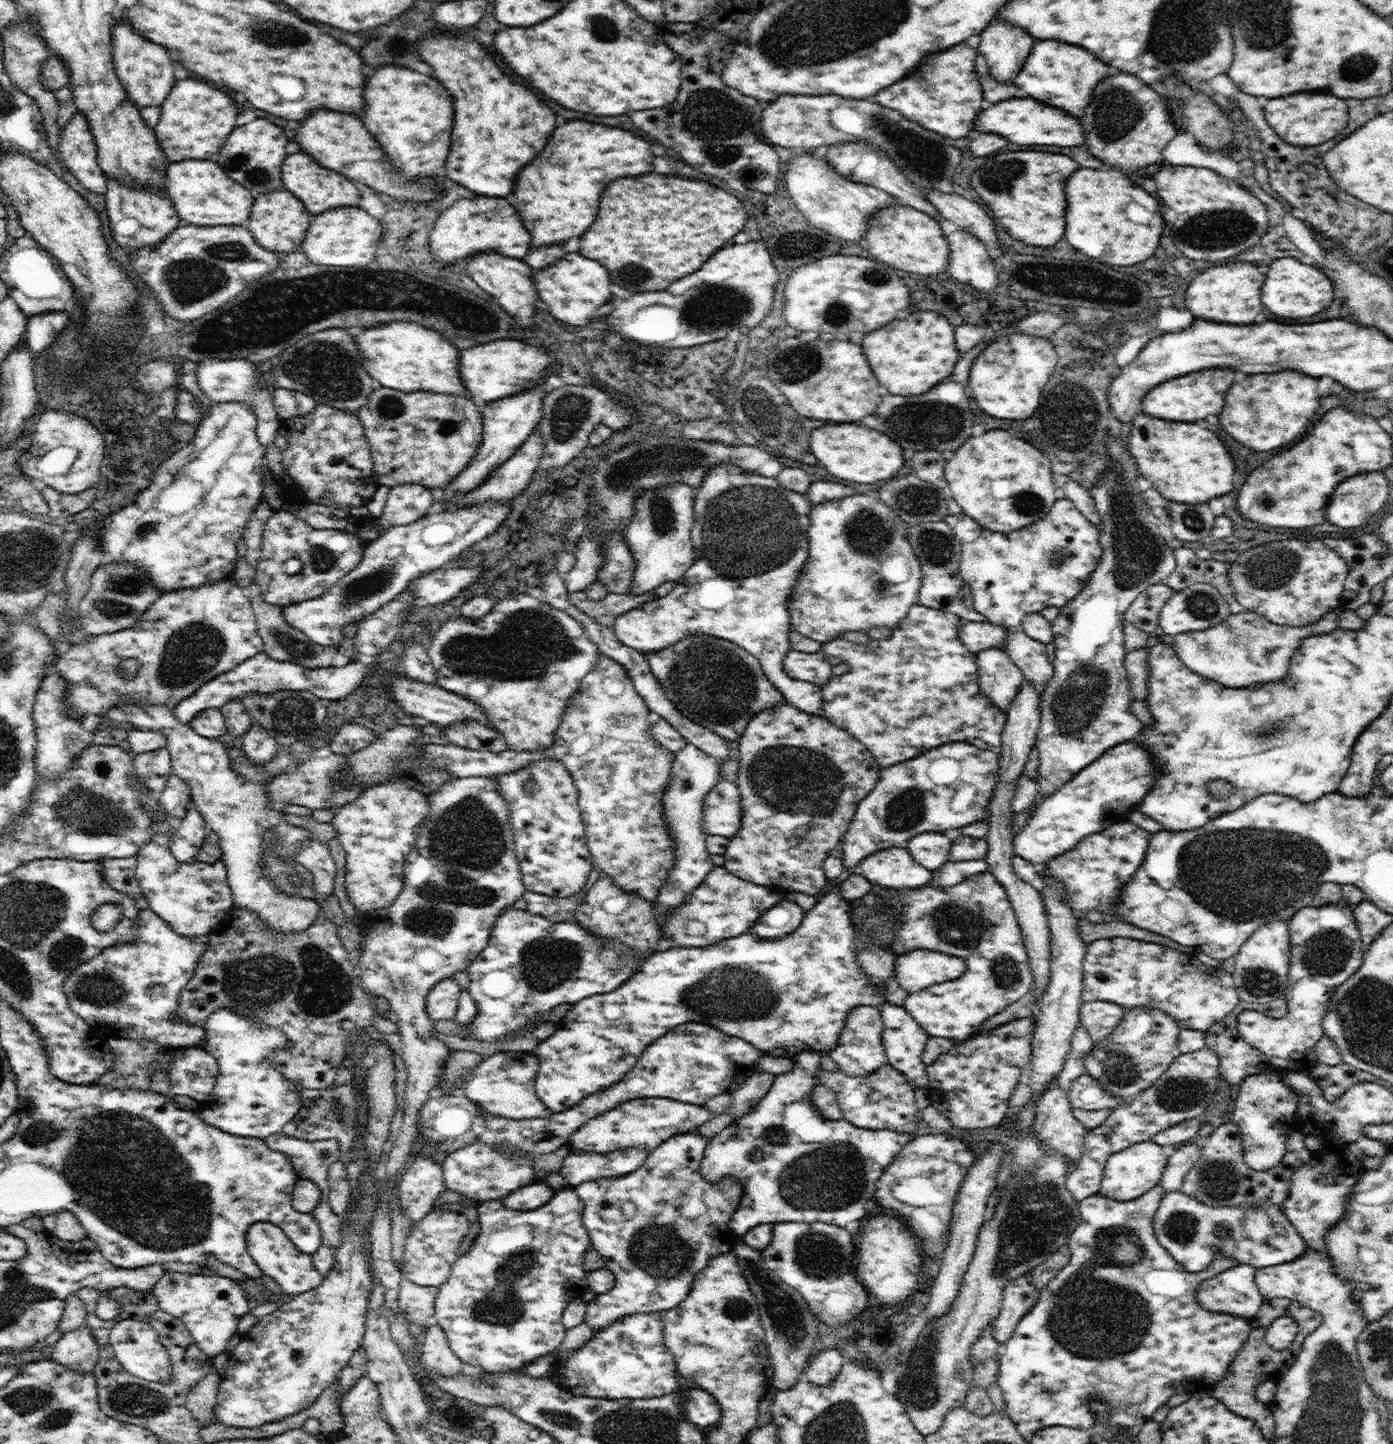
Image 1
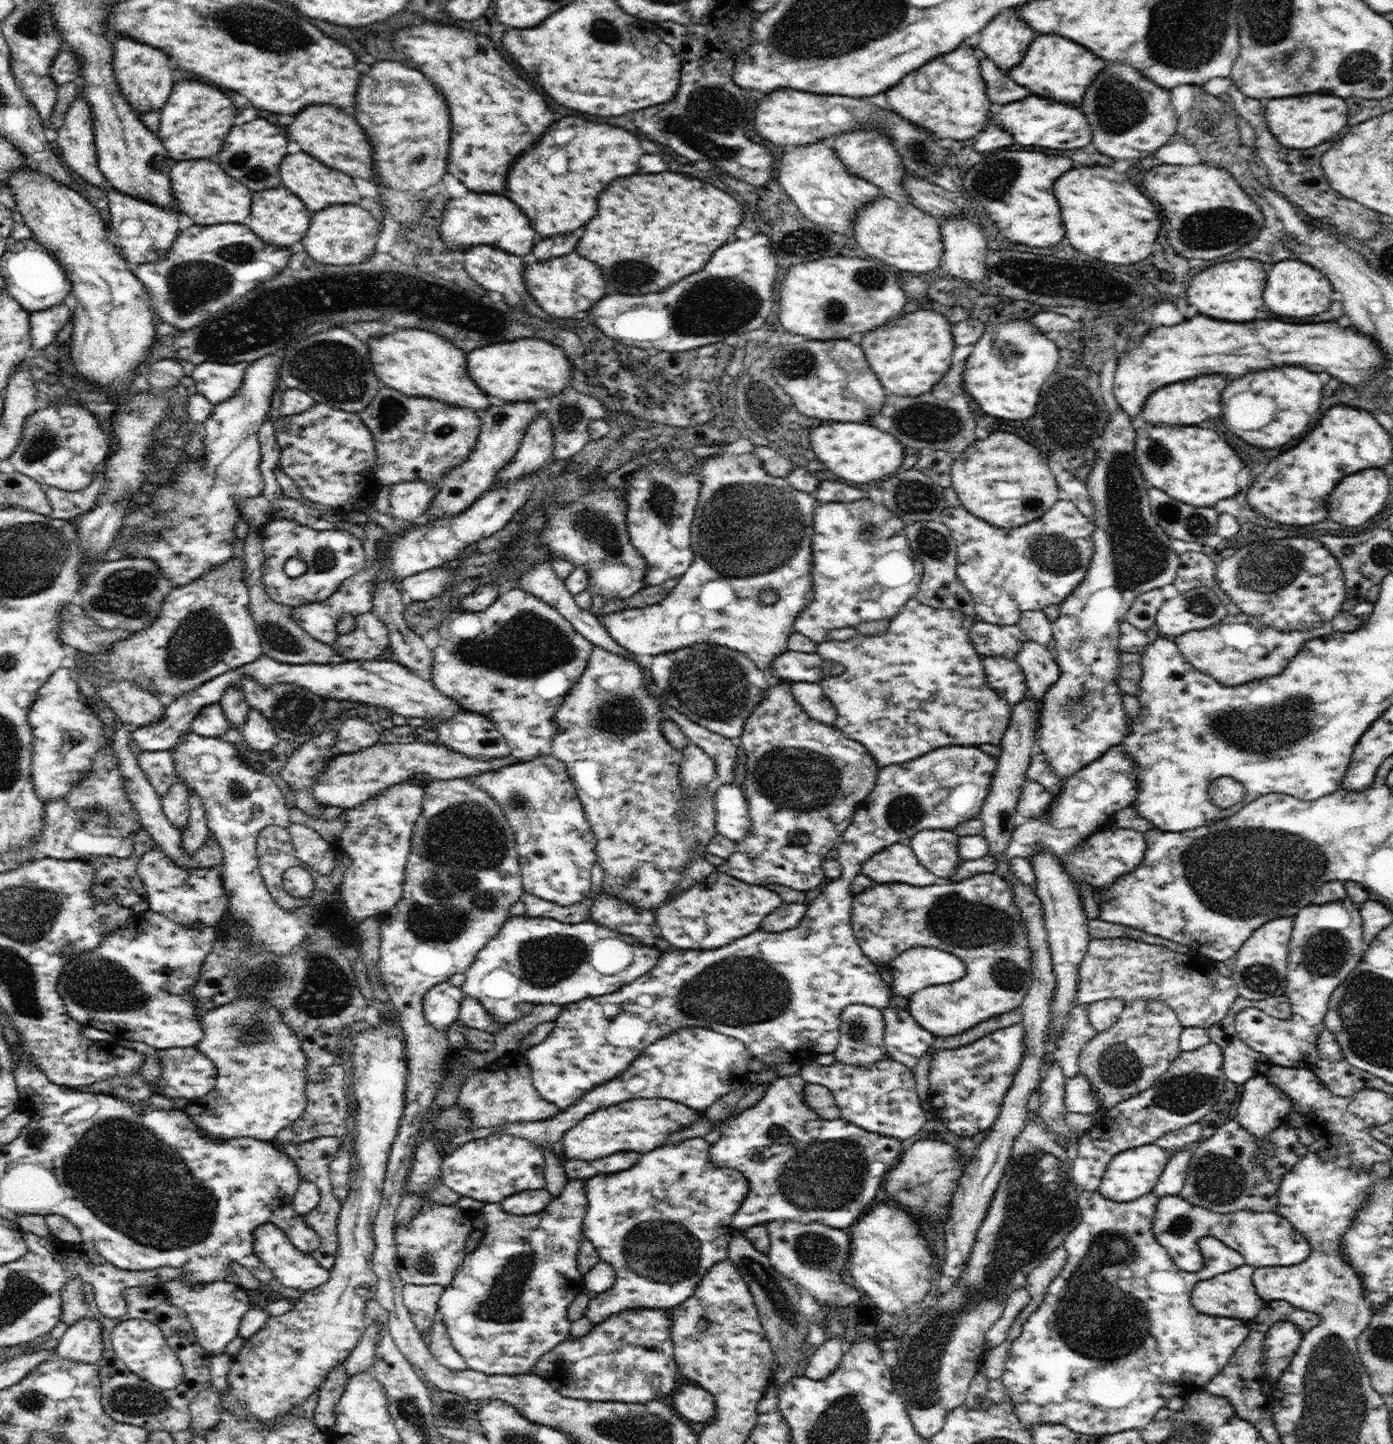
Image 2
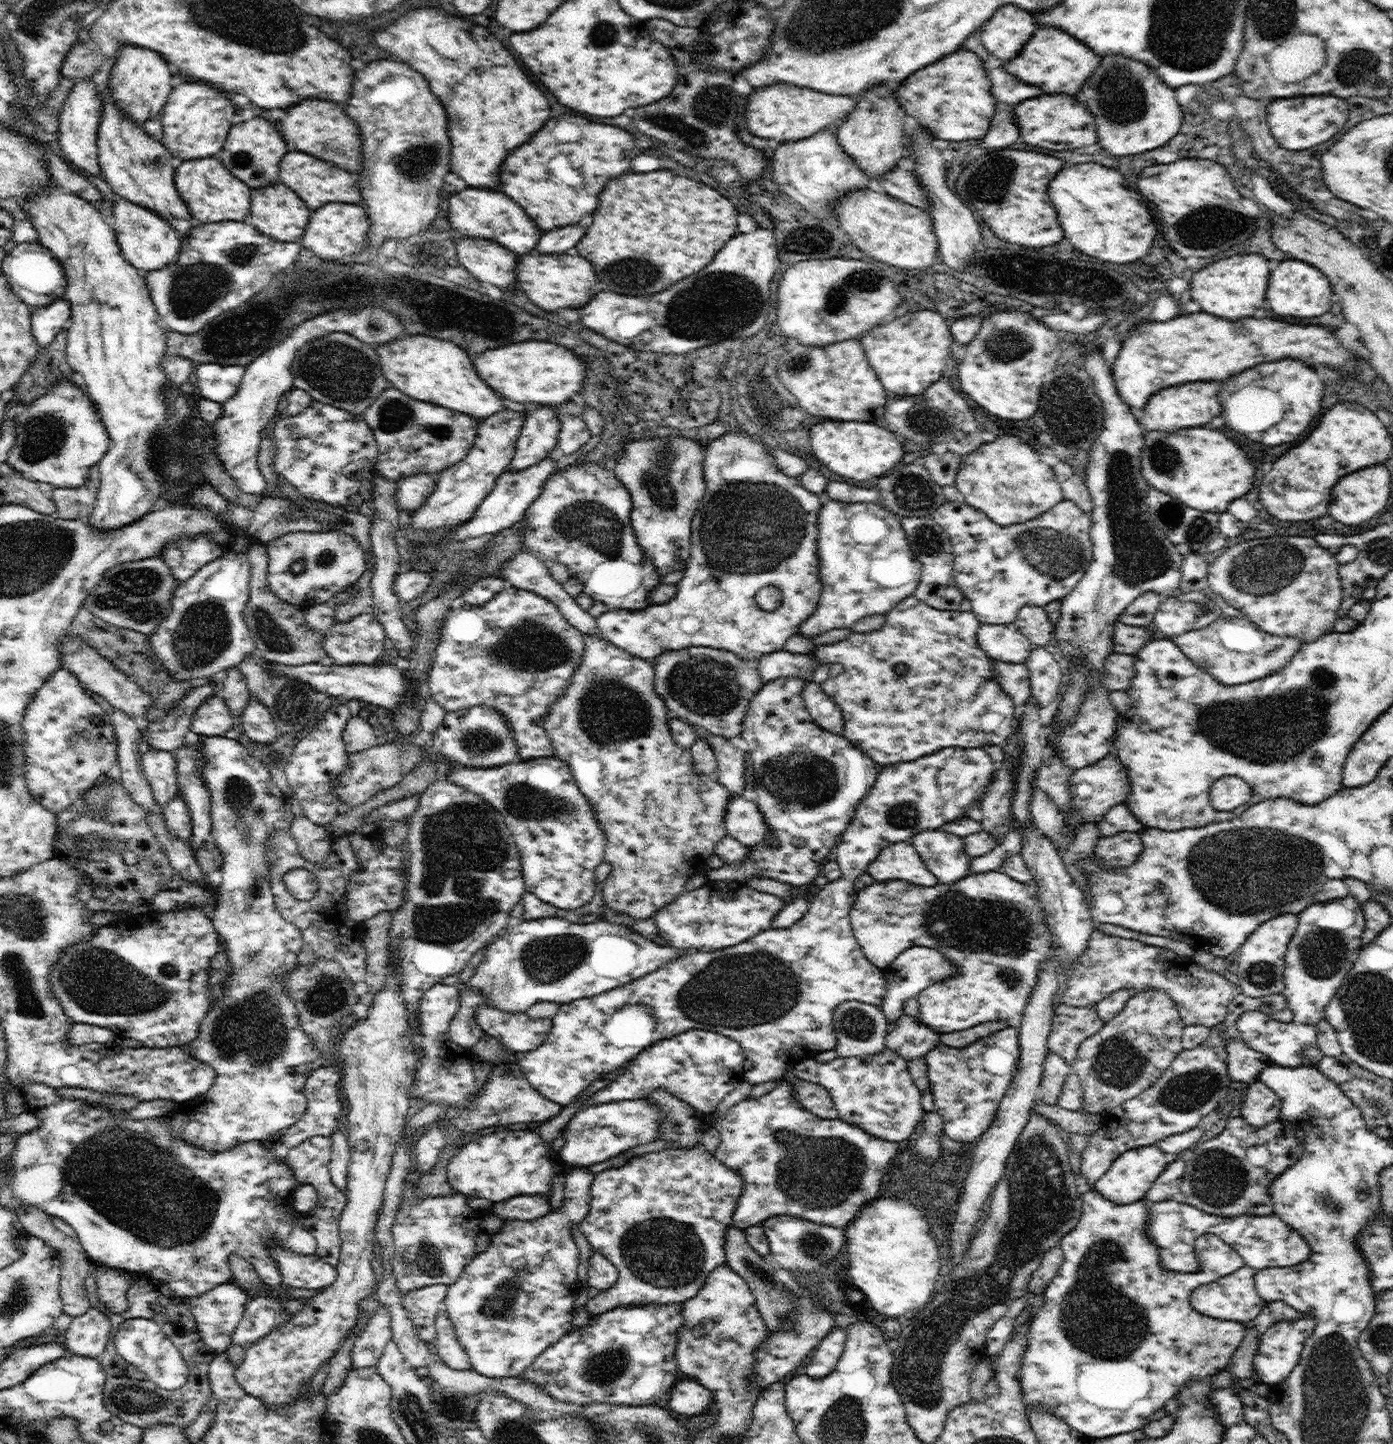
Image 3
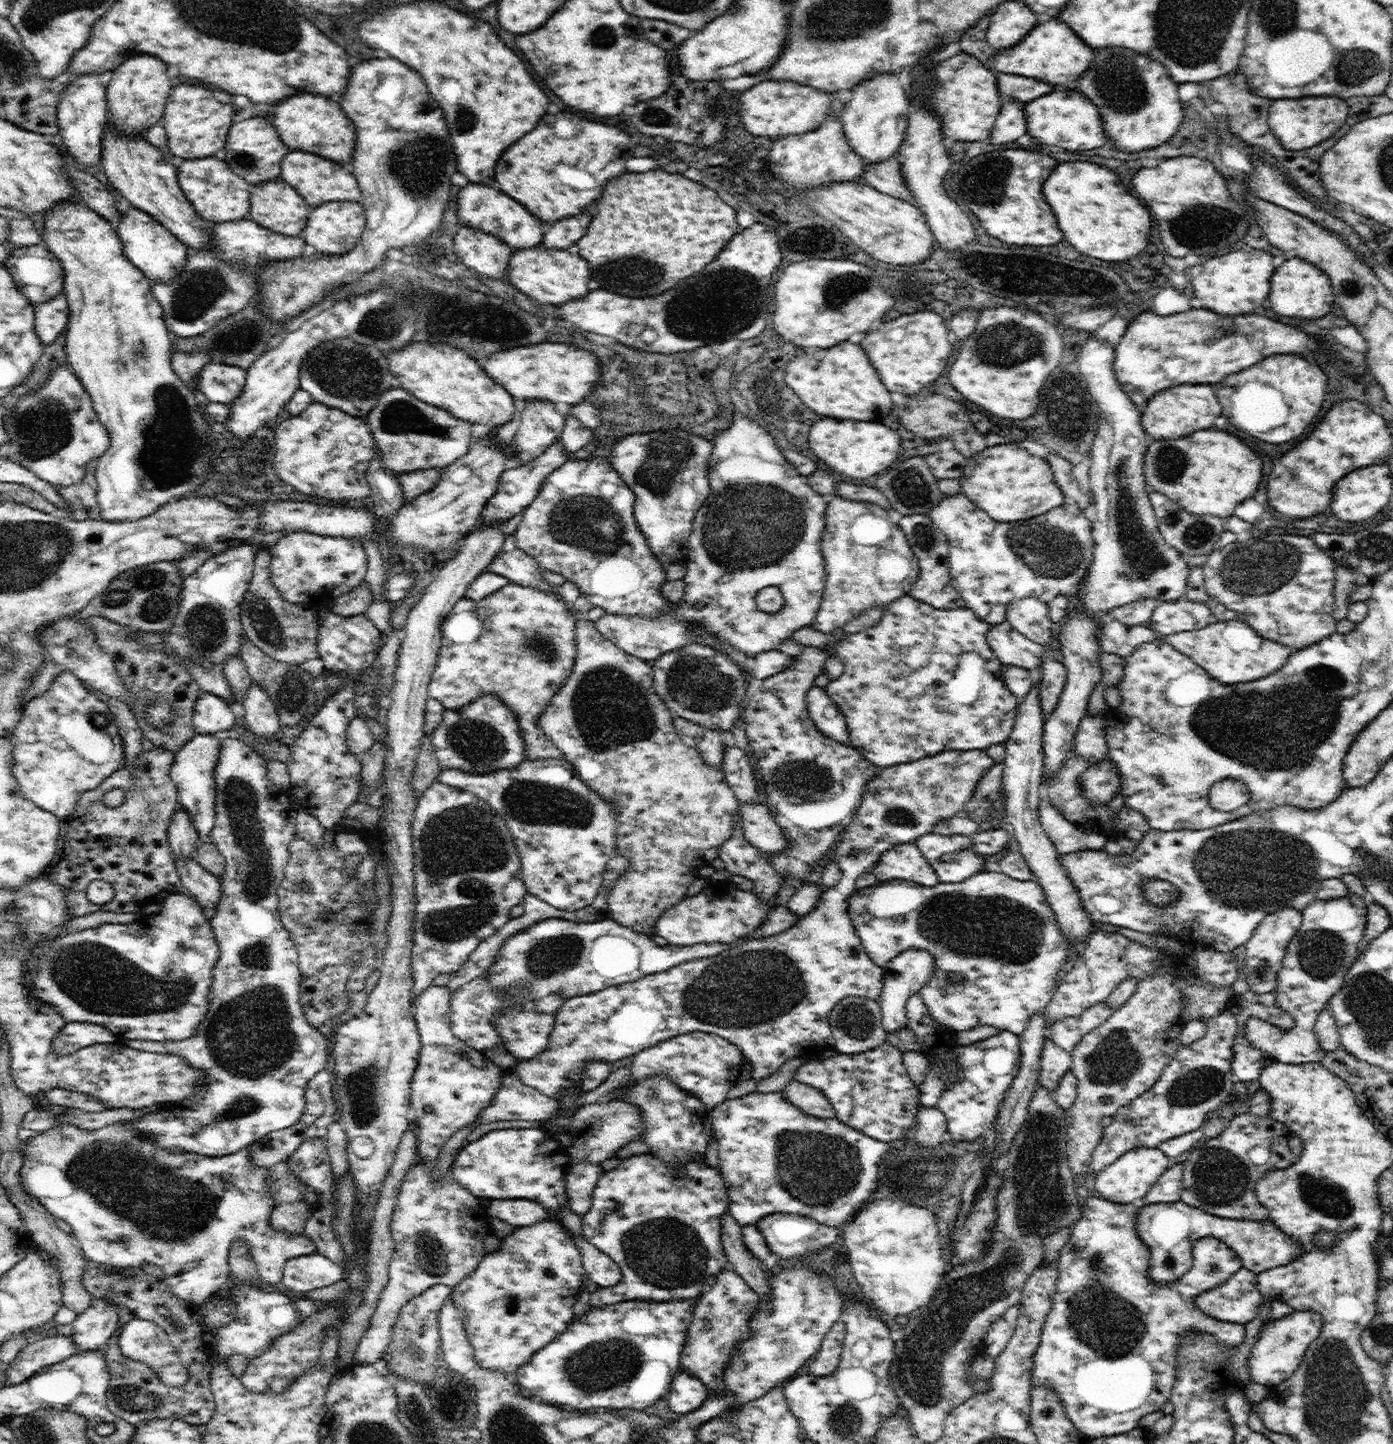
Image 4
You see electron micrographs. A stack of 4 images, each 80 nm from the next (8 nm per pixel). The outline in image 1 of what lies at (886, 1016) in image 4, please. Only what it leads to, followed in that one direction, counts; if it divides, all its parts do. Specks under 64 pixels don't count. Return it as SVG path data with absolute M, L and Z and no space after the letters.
M912 950L897 956L894 977L905 991L917 991L942 982L956 980L966 973L966 962L931 950Z

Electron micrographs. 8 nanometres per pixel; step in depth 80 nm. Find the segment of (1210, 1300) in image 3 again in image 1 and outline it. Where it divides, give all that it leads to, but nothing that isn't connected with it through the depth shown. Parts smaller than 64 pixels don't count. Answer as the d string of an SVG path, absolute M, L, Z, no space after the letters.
M1238 1265L1204 1281L1197 1290L1197 1303L1210 1312L1223 1312L1250 1319L1265 1298L1255 1281L1255 1266Z

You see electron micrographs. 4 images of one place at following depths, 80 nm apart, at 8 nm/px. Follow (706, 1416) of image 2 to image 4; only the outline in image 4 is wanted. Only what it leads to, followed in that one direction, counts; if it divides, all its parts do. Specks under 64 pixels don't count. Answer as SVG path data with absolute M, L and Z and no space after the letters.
M680 1371L672 1381L669 1392L664 1398L664 1408L678 1414L695 1411L708 1397L710 1390L691 1373Z

